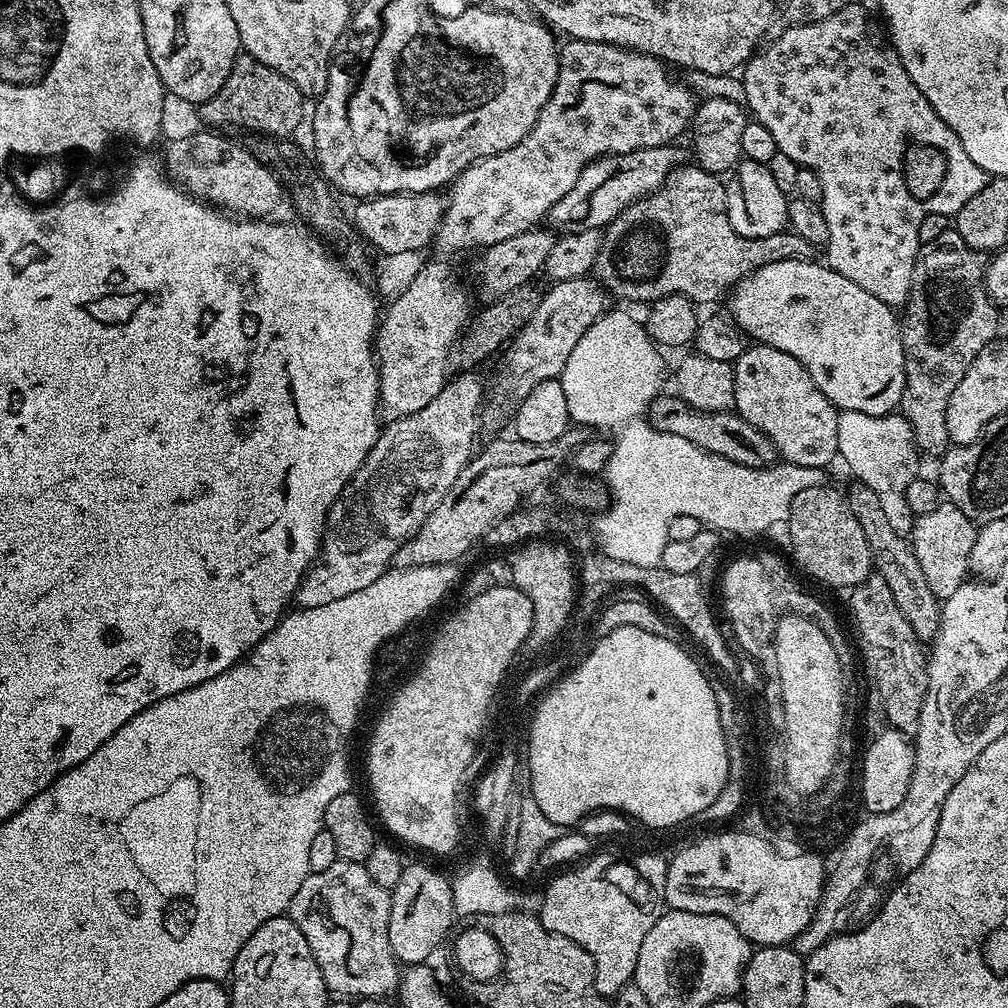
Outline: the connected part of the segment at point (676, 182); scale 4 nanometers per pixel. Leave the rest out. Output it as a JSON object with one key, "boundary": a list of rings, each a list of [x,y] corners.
{"boundary":[[[699,166],[674,168],[666,182],[648,196],[636,200],[614,222],[616,228],[616,260],[608,254],[596,259],[595,279],[605,292],[620,300],[645,300],[651,302],[667,296],[685,296],[687,300],[703,306],[723,297],[735,288],[739,280],[751,276],[762,266],[785,259],[786,254],[796,254],[801,241],[790,238],[787,231],[766,238],[745,238],[730,226],[728,194],[719,175]]]}

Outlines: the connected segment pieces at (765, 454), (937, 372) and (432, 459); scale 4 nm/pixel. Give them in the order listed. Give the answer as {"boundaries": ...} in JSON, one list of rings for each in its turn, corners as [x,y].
{"boundaries":[[[[661,394],[650,402],[646,413],[648,425],[662,434],[674,434],[686,438],[686,442],[704,449],[705,453],[732,460],[735,464],[759,468],[777,463],[778,453],[774,442],[761,428],[755,428],[735,411],[698,412],[689,406],[679,394]]],[[[954,230],[938,234],[931,246],[925,247],[916,258],[912,289],[908,302],[902,312],[902,335],[904,338],[904,398],[903,415],[908,417],[910,426],[916,435],[916,446],[921,453],[929,452],[933,458],[939,458],[948,451],[950,441],[946,430],[946,406],[950,406],[950,394],[958,382],[962,382],[962,374],[974,362],[978,350],[990,341],[997,339],[1000,328],[998,305],[988,297],[984,285],[986,267],[985,253],[975,252]]],[[[472,370],[461,373],[457,380],[449,379],[434,398],[434,402],[422,406],[418,414],[391,421],[381,431],[370,454],[360,463],[360,469],[330,506],[326,527],[318,545],[318,559],[305,572],[304,581],[300,583],[294,597],[300,608],[326,606],[338,598],[346,598],[346,594],[366,590],[370,582],[389,571],[390,565],[395,561],[396,551],[418,534],[422,522],[430,518],[434,506],[438,506],[438,502],[446,498],[450,486],[454,486],[454,482],[474,455],[477,447],[476,431],[480,428],[480,412],[482,416],[482,405],[486,400],[486,384],[475,376],[477,373]]]]}

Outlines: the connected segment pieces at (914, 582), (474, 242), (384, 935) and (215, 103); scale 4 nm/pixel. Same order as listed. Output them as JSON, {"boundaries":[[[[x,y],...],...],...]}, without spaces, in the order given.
{"boundaries":[[[[856,482],[852,489],[847,489],[846,499],[850,510],[854,510],[854,518],[866,533],[866,542],[870,542],[872,562],[875,571],[890,586],[894,594],[894,602],[898,602],[898,610],[906,616],[906,622],[912,624],[916,636],[921,642],[932,642],[936,639],[936,632],[940,629],[941,601],[926,586],[926,577],[922,575],[922,566],[918,566],[918,558],[912,550],[912,545],[905,537],[898,535],[897,531],[889,525],[885,511],[879,502],[879,495],[870,486]]],[[[569,39],[568,45],[559,49],[560,69],[556,75],[556,81],[552,83],[552,93],[548,100],[542,106],[542,110],[538,114],[536,124],[522,138],[522,142],[518,142],[514,146],[510,146],[510,150],[502,150],[493,156],[483,156],[481,160],[475,160],[468,168],[465,168],[450,185],[450,191],[446,196],[446,207],[444,217],[440,219],[440,225],[436,231],[435,247],[440,247],[444,252],[460,252],[463,248],[476,248],[487,246],[489,244],[497,244],[506,238],[514,238],[514,234],[522,234],[529,232],[531,228],[537,227],[547,217],[550,206],[554,206],[554,202],[558,202],[558,198],[562,198],[566,194],[570,194],[570,190],[574,186],[574,182],[578,182],[578,178],[582,174],[584,167],[591,162],[597,160],[600,156],[621,156],[627,152],[634,150],[642,150],[643,148],[653,148],[654,146],[662,146],[663,144],[672,144],[675,136],[680,131],[689,127],[692,114],[694,111],[694,96],[687,87],[678,79],[675,80],[669,69],[655,56],[650,56],[644,52],[631,51],[625,47],[618,45],[604,44],[598,41],[582,41]]],[[[337,858],[334,866],[329,866],[327,870],[309,872],[302,886],[298,886],[298,894],[294,894],[287,915],[291,916],[298,930],[302,930],[306,942],[310,942],[310,950],[322,970],[324,985],[328,987],[329,993],[339,994],[344,998],[353,998],[352,996],[388,998],[391,997],[391,992],[393,995],[397,991],[398,961],[392,955],[388,937],[391,905],[391,891],[378,886],[378,882],[370,878],[363,864],[349,860]]],[[[241,54],[237,56],[222,90],[199,105],[198,111],[199,119],[216,130],[249,128],[252,132],[261,132],[259,135],[264,138],[288,138],[304,116],[304,103],[304,93],[290,82],[290,78],[278,74],[253,56]]]]}

